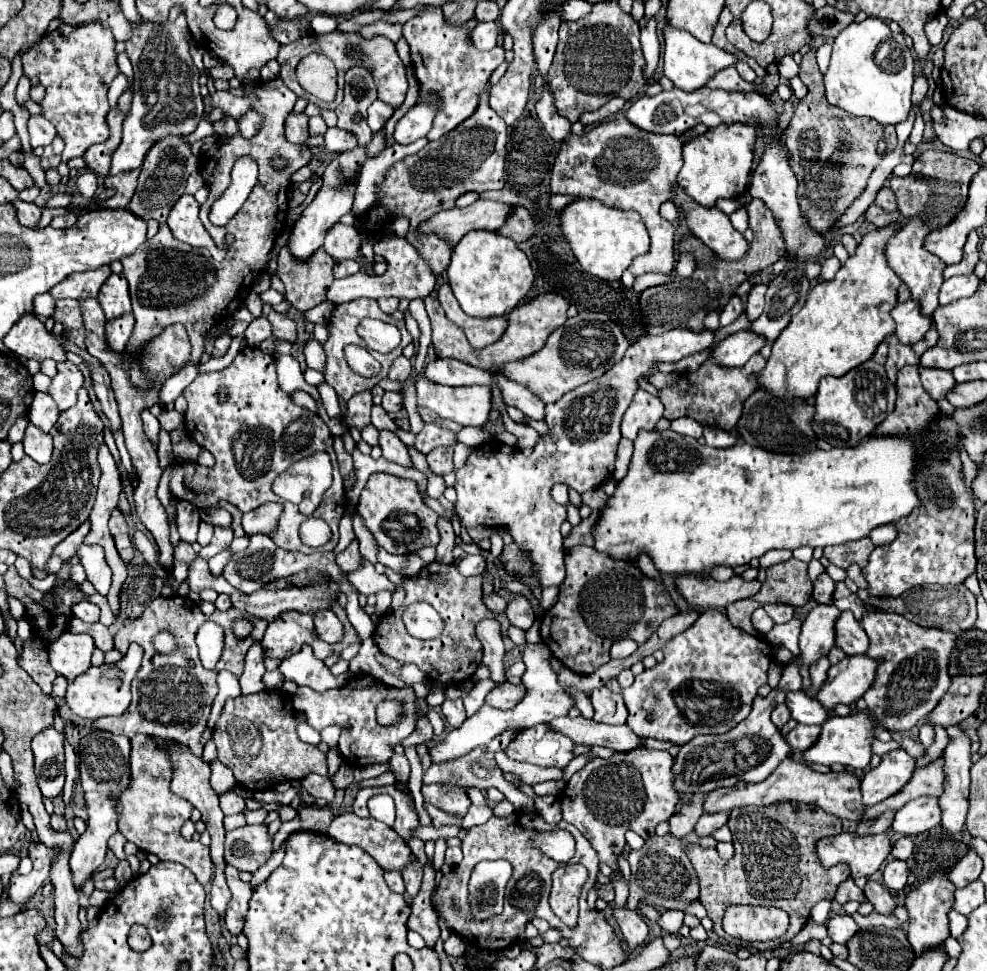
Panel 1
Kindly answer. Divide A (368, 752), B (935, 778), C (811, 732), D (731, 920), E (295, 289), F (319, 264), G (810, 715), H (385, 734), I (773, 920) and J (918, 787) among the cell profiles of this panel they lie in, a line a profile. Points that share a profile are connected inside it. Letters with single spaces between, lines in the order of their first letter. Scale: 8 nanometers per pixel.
A H
B J
C
D I
E F
G

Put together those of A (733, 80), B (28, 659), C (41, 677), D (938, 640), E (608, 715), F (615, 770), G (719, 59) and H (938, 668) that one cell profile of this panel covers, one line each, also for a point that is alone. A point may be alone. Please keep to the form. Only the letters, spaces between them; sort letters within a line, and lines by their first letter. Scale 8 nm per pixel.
A
B C
D H
E
F
G

